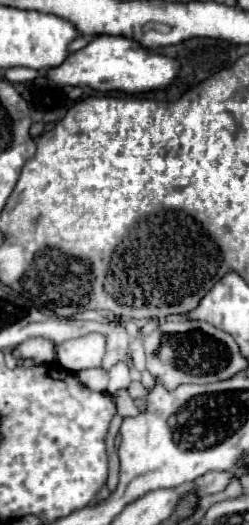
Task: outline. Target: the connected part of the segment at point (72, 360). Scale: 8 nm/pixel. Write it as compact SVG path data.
M89 333L71 341L65 341L57 349L59 363L69 371L81 371L99 367L105 357L105 335Z

